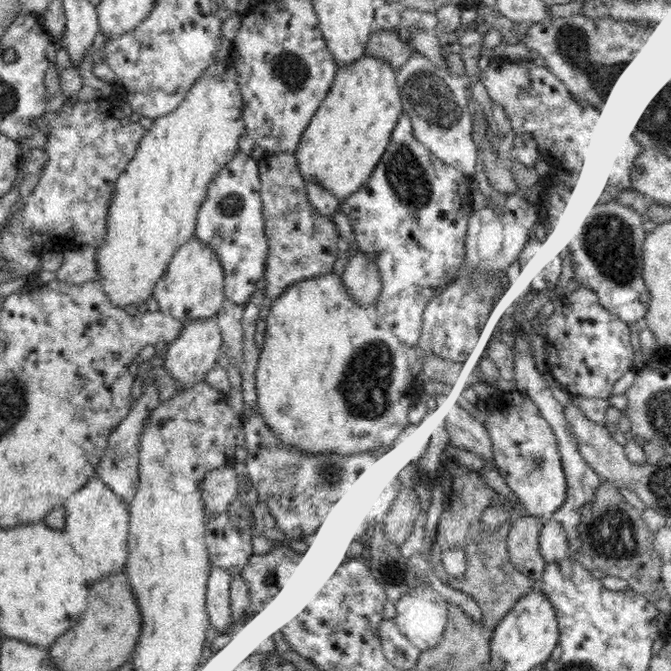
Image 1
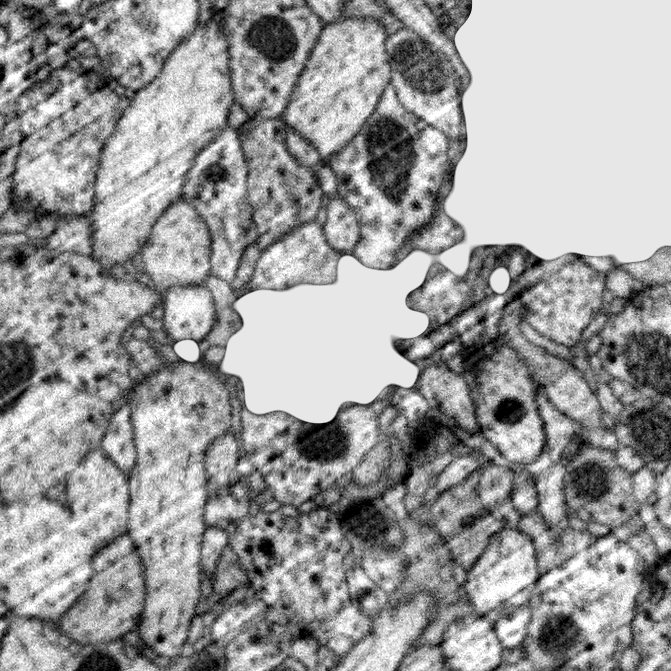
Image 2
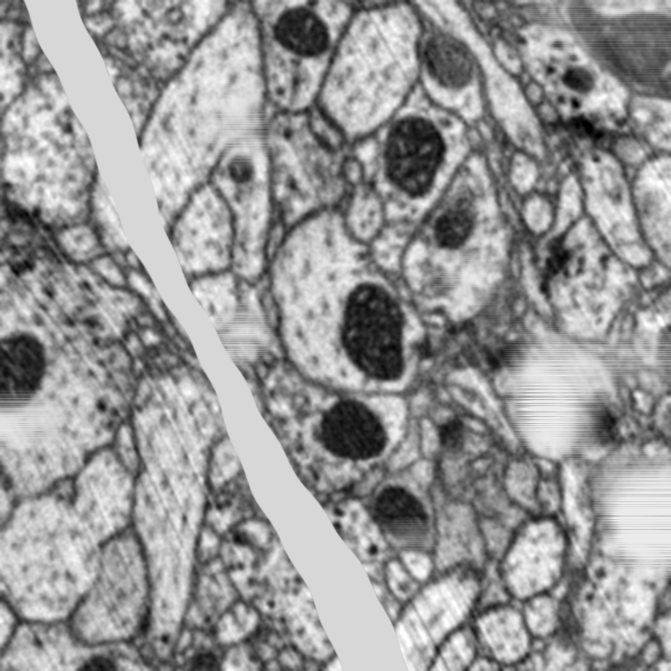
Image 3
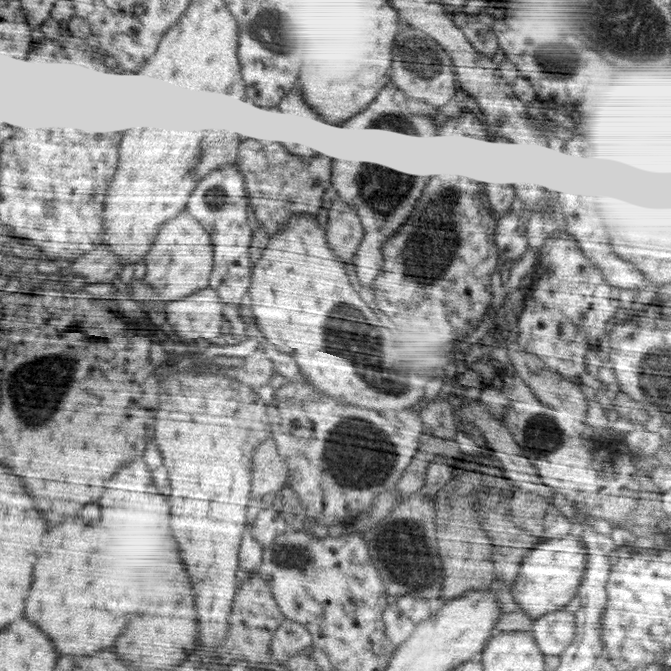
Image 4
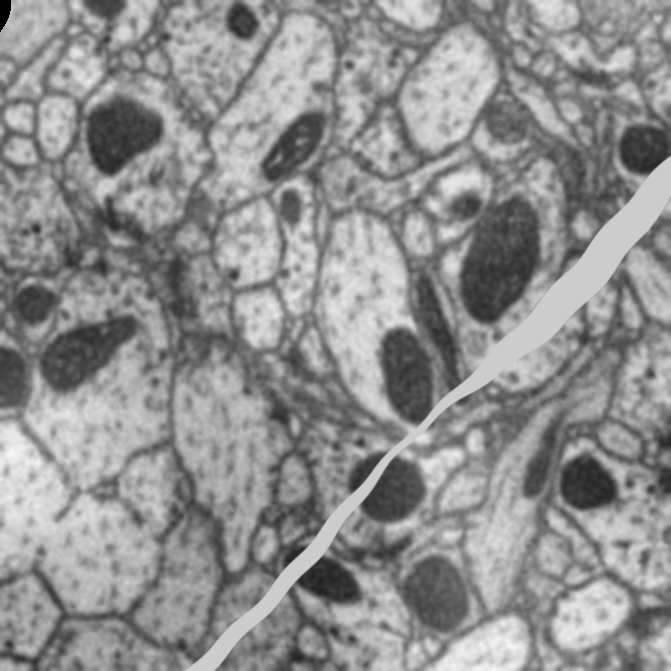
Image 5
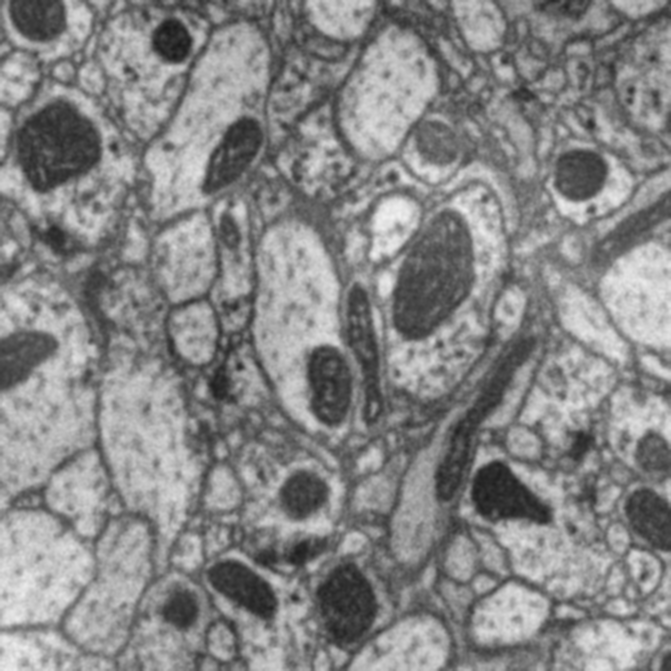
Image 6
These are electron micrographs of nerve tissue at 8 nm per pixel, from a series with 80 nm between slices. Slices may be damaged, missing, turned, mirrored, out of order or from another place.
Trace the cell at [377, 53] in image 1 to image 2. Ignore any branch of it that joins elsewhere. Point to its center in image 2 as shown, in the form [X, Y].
[362, 5]

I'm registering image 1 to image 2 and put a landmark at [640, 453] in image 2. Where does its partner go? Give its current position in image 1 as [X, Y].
[667, 509]

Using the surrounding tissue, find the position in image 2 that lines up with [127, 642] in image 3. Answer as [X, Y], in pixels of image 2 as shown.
[132, 634]

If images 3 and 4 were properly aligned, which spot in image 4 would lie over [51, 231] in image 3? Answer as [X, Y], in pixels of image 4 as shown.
[56, 263]

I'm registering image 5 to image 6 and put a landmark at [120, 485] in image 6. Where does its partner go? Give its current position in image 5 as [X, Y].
[196, 469]

